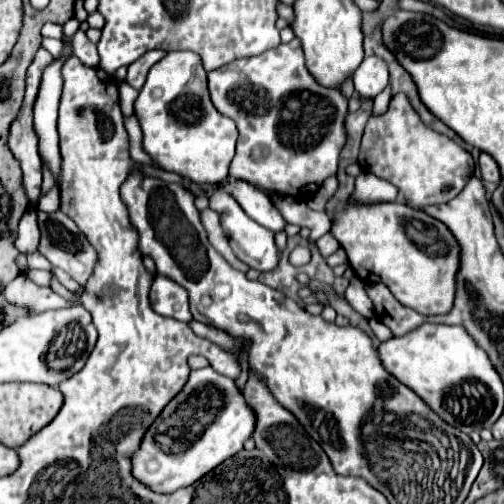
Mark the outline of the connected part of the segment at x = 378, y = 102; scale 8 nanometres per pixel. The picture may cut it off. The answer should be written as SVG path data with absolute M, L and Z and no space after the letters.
M388 86L388 88L384 88L382 94L378 94L378 96L374 98L374 114L382 114L382 112L388 108L390 98L392 98L392 90L390 90L390 86Z

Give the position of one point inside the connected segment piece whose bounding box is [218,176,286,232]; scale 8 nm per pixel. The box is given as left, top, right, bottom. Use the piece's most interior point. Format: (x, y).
(257, 204)

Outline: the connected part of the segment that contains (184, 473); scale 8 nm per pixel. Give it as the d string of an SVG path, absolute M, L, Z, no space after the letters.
M210 366L192 370L186 386L146 432L142 448L132 456L132 472L156 492L174 492L238 454L244 442L252 438L254 426L256 414L232 378L218 374Z

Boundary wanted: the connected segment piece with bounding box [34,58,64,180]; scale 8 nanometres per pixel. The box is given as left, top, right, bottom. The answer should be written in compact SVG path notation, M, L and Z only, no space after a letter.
M64 58L54 60L46 72L42 74L40 92L34 104L34 130L40 138L40 156L44 162L50 164L58 180L60 172L60 150L58 150L58 132L56 132L56 118L58 118L58 100L62 92L62 76L60 66Z

